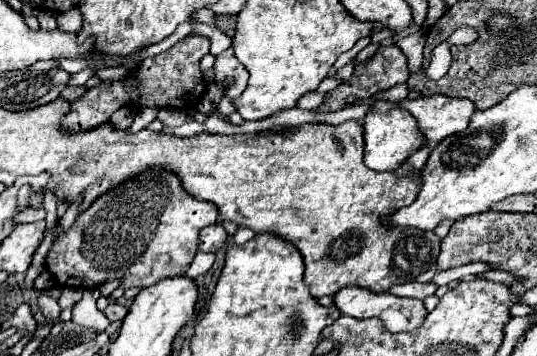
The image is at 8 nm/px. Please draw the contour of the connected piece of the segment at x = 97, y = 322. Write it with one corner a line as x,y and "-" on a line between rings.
98,288
84,290
82,300
78,304
74,304
72,322
80,324
80,326
86,326
86,328
92,328
92,330
98,330
98,332
104,332
108,328
110,320
96,308
98,296
100,296

